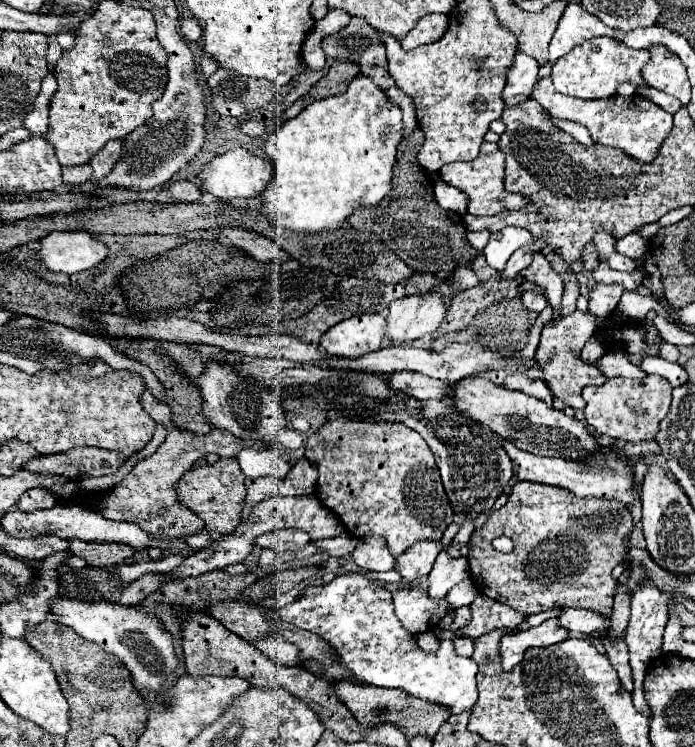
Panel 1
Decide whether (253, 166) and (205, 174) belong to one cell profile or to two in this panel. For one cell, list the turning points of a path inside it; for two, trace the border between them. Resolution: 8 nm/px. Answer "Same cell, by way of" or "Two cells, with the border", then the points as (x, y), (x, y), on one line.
Same cell, by way of (256, 176)

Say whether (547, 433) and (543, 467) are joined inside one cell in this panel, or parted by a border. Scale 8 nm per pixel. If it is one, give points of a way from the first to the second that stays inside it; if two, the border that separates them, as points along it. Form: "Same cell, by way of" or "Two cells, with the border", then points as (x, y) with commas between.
Two cells, with the border (499, 437), (509, 440), (520, 450), (546, 458), (565, 458), (581, 461), (589, 458), (589, 455), (593, 455), (594, 452), (600, 452)

